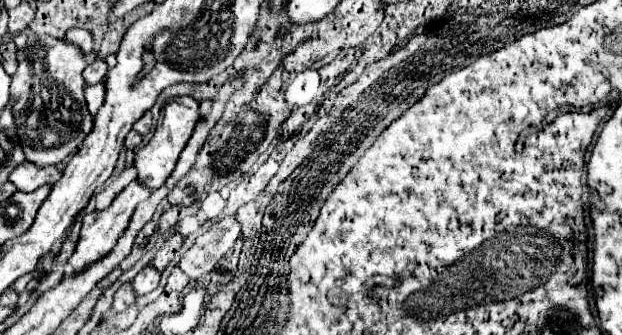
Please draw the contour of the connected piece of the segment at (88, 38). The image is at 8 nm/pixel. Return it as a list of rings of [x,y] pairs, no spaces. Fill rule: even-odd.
[[[70,29],[66,33],[66,39],[68,39],[68,43],[78,45],[82,55],[86,59],[90,59],[90,55],[92,55],[92,35],[88,31],[84,31],[84,29]]]

